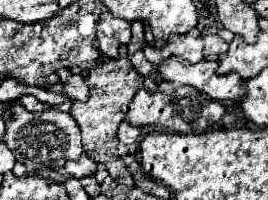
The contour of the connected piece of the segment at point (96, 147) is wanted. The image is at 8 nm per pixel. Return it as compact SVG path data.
M125 46L119 48L119 58L117 60L101 58L97 62L97 66L89 70L89 74L85 76L85 82L89 84L91 98L85 104L83 102L75 102L73 110L71 110L71 116L77 118L77 124L81 128L85 154L91 160L99 162L99 164L109 164L111 160L117 160L117 144L119 144L117 128L125 118L125 112L121 108L125 104L129 104L135 98L137 90L141 90L141 88L145 88L151 94L155 94L157 92L157 82L151 76L143 78L141 74L137 74L133 70L133 66L129 61L128 50Z

